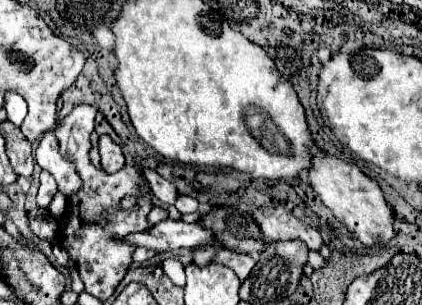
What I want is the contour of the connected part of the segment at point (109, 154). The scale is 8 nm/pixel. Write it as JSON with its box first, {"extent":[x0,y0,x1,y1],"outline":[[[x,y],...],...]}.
{"extent":[99,135,125,173],"outline":[[[107,135],[99,139],[99,155],[101,155],[101,167],[105,173],[115,173],[125,165],[121,147],[115,145]]]}

